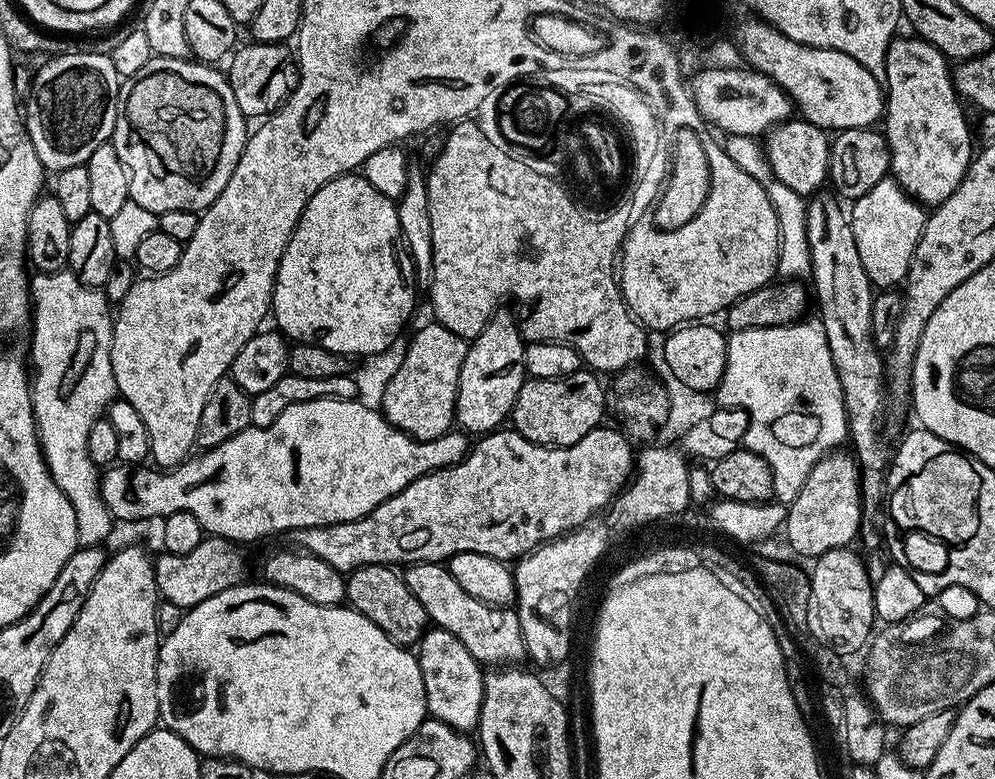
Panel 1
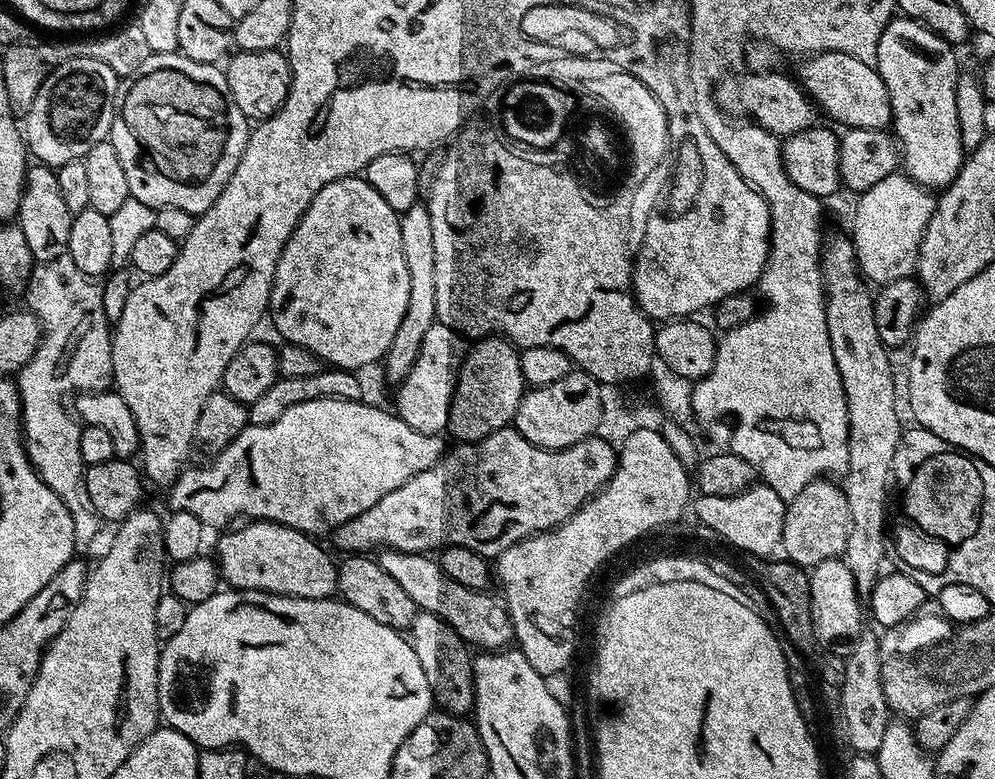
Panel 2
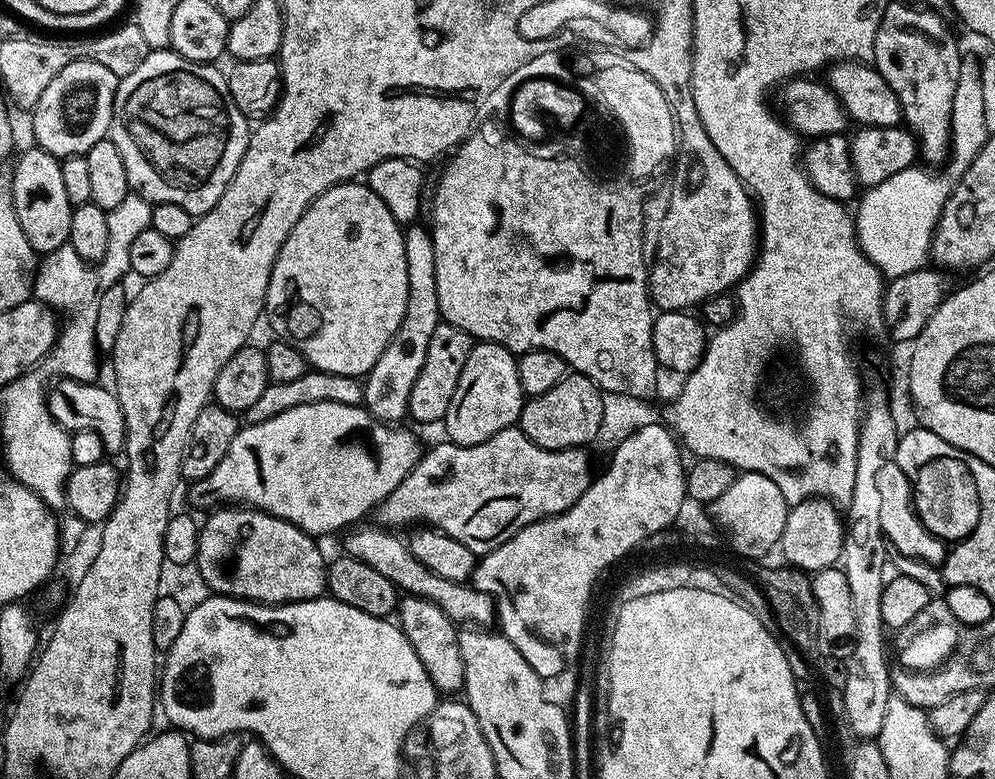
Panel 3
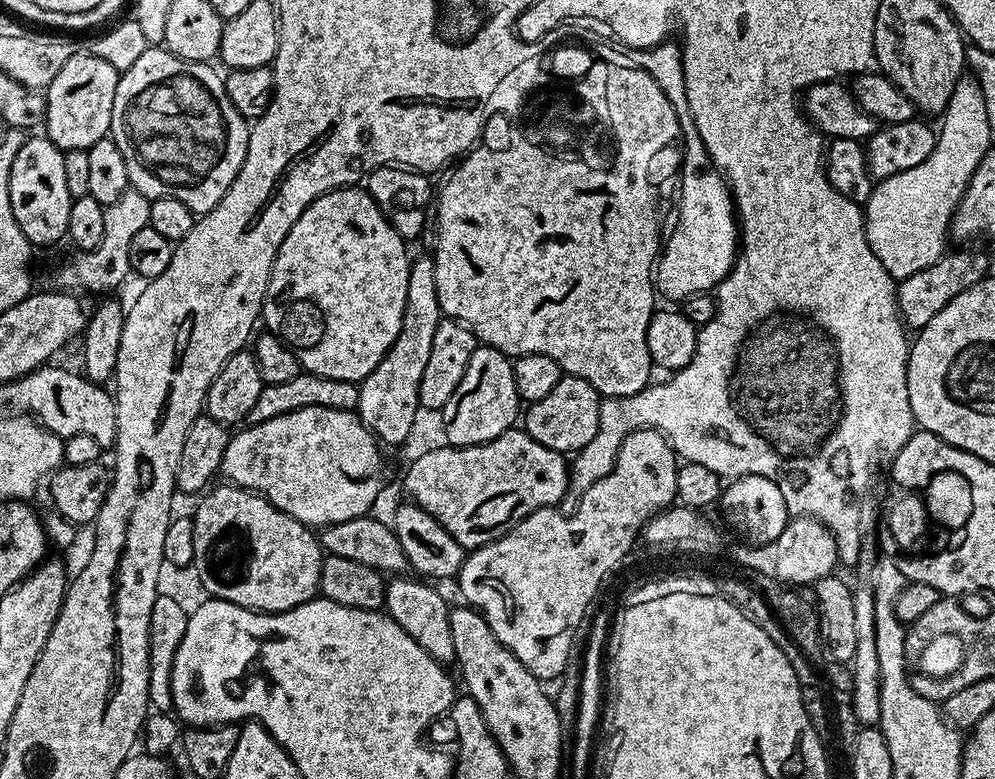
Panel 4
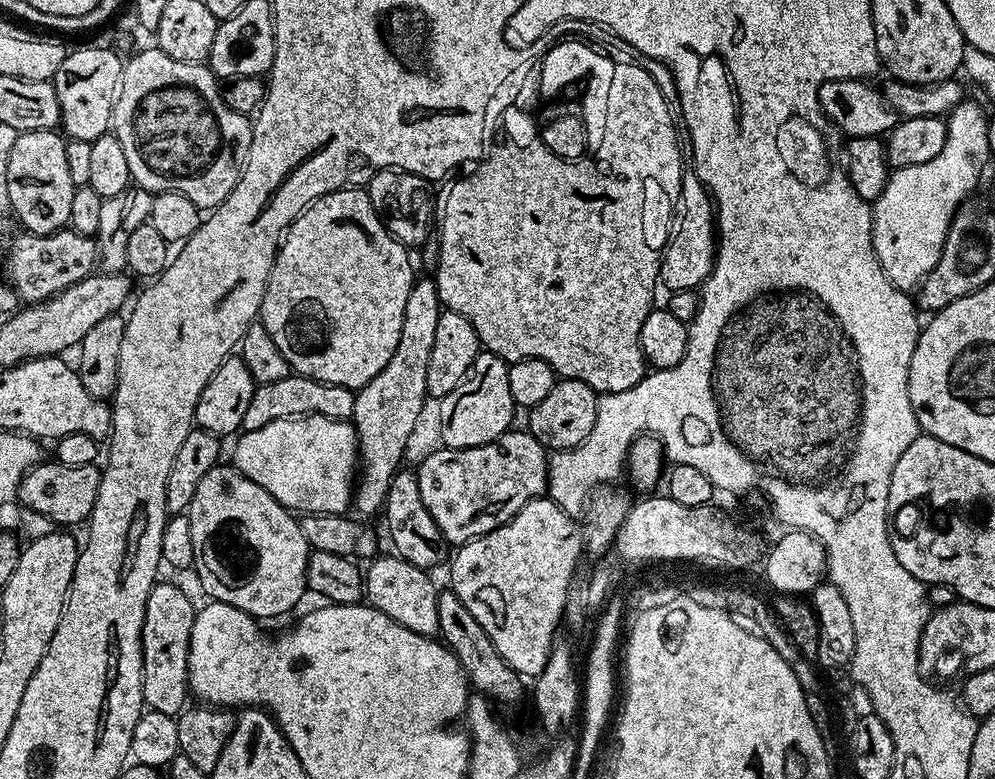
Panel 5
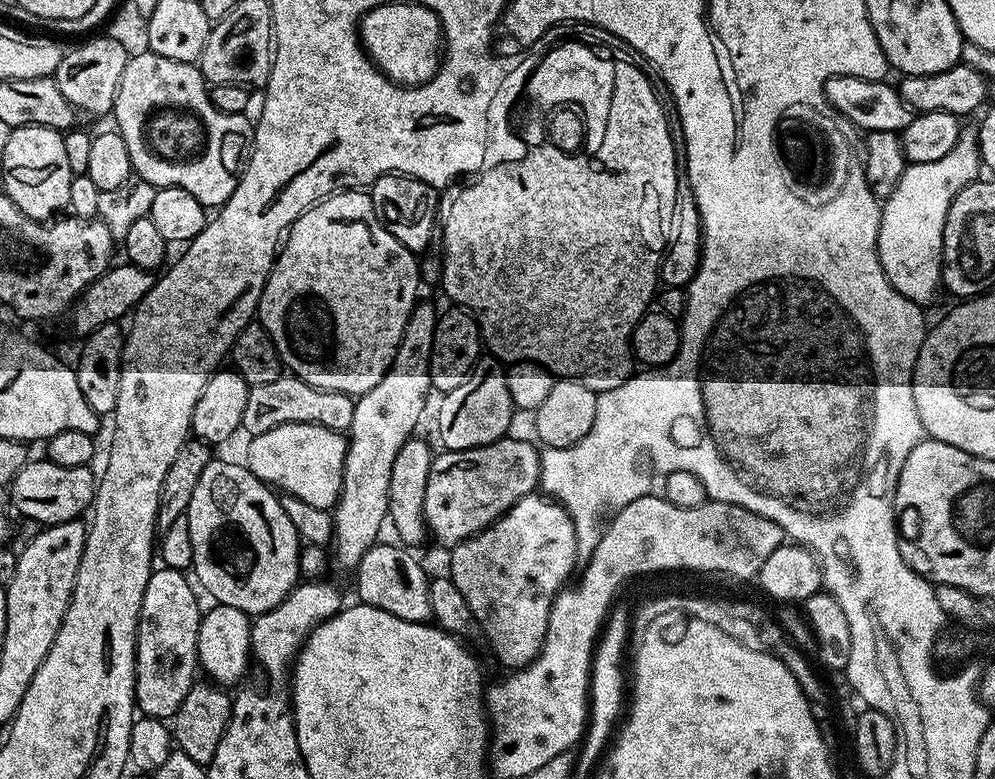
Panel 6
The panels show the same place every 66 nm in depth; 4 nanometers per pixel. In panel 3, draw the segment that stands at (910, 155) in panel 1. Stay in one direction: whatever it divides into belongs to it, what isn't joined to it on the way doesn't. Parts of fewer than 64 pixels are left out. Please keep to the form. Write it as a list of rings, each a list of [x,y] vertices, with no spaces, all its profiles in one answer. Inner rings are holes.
[[[890,2],[886,6],[886,10],[882,14],[882,22],[878,22],[878,34],[874,38],[874,66],[882,74],[882,78],[886,78],[886,82],[890,86],[890,90],[894,90],[898,94],[898,102],[900,109],[904,115],[903,123],[907,125],[913,136],[916,137],[918,145],[918,152],[921,157],[924,156],[929,160],[927,163],[932,166],[940,166],[949,159],[950,149],[952,147],[952,131],[950,130],[950,102],[954,102],[954,85],[958,82],[958,66],[960,65],[960,58],[962,49],[956,45],[956,40],[952,37],[950,29],[944,25],[945,17],[938,12],[932,12],[929,8],[918,8],[915,3],[908,2],[908,4],[896,4]]]

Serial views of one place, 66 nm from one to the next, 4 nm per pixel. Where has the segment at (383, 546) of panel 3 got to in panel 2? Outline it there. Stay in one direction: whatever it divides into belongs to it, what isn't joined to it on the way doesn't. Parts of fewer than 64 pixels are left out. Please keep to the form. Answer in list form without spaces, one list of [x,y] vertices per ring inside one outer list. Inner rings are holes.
[[[385,548],[379,553],[378,563],[410,598],[414,598],[417,609],[433,612],[442,622],[446,622],[464,640],[465,644],[480,650],[503,650],[513,643],[512,619],[503,599],[491,596],[491,591],[462,586],[454,582],[442,570],[439,559],[423,552],[403,552]]]

